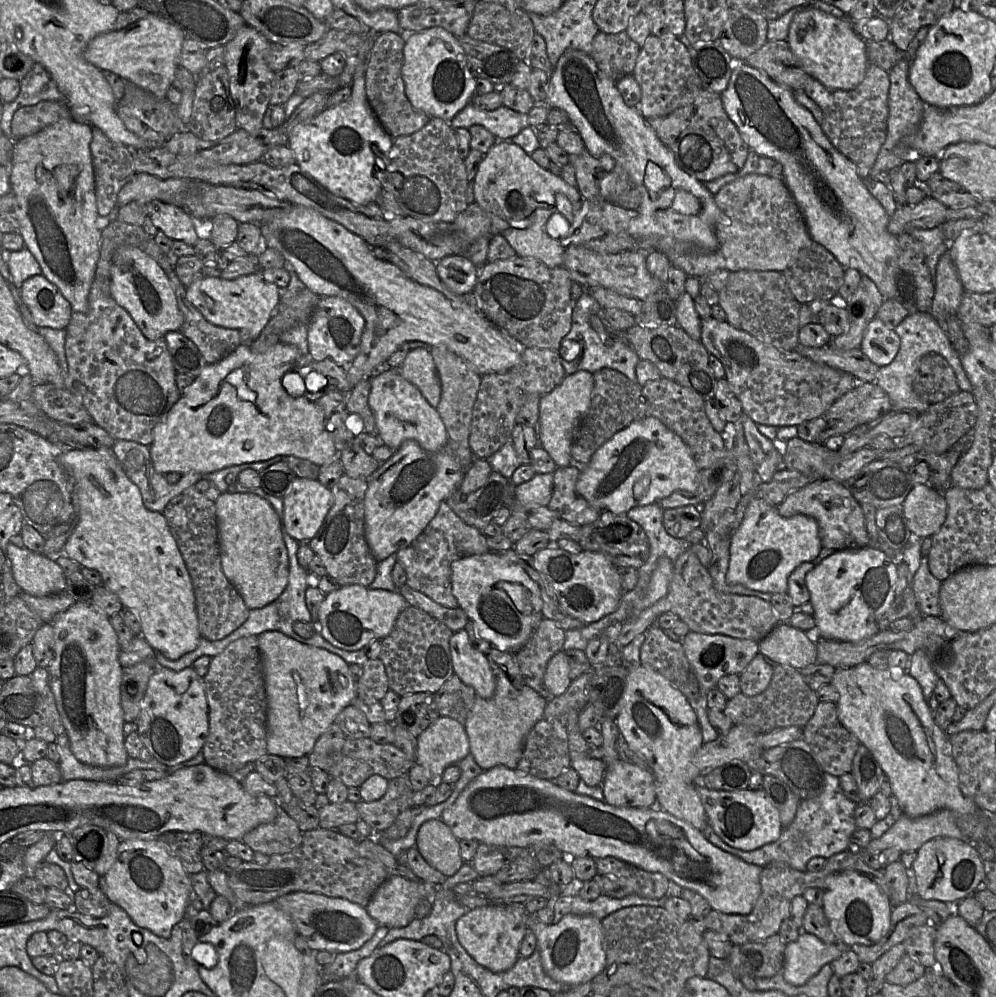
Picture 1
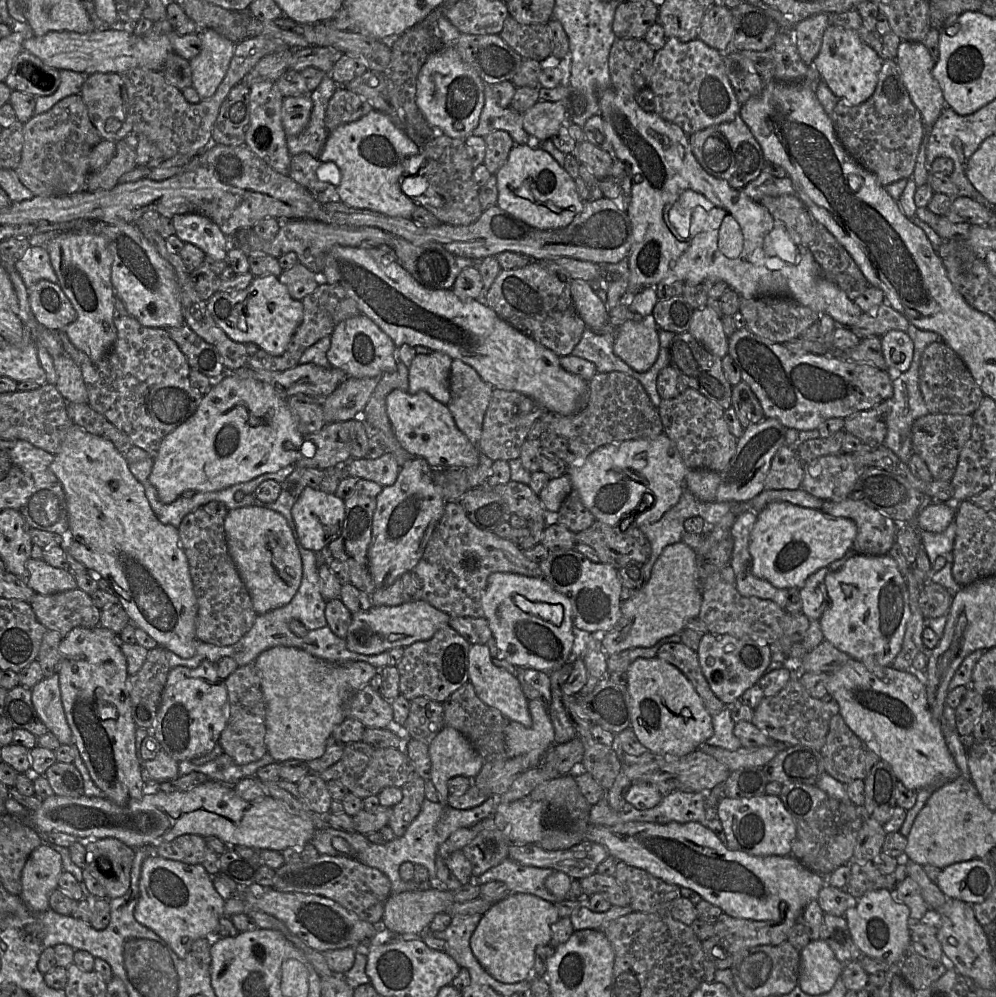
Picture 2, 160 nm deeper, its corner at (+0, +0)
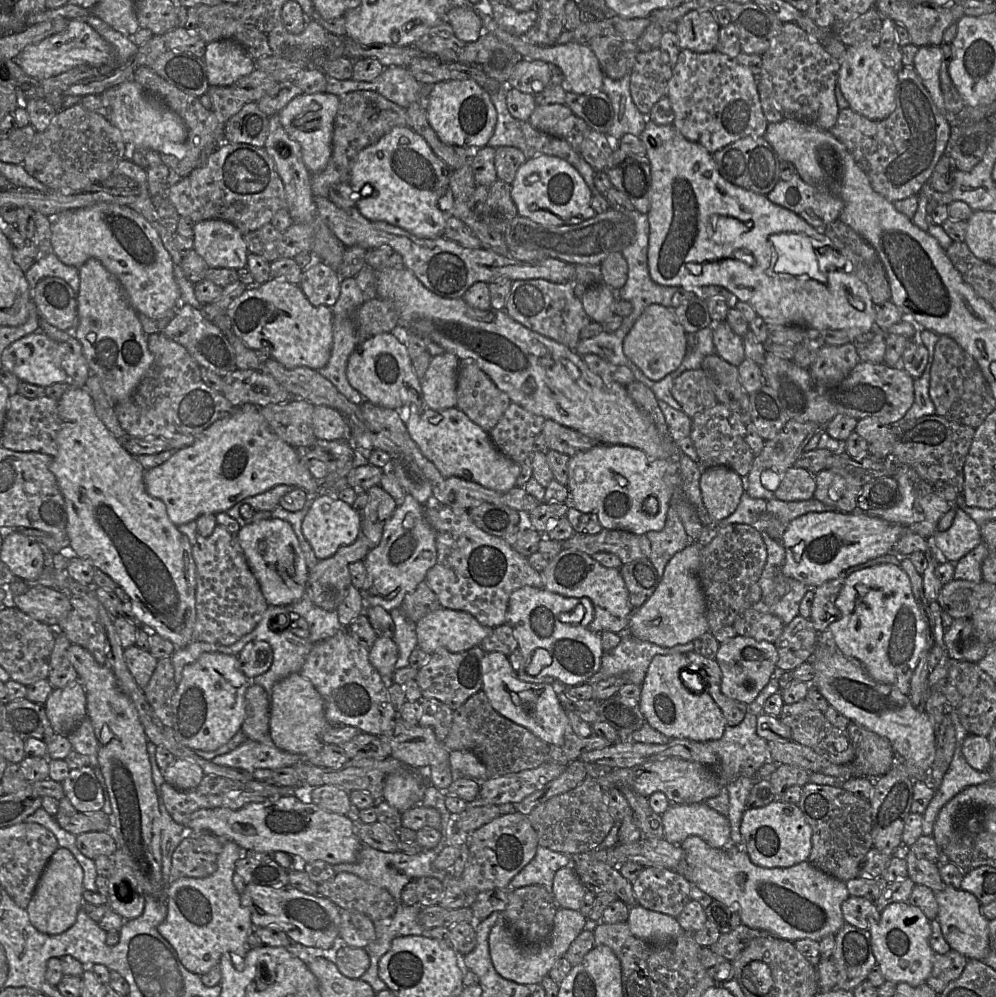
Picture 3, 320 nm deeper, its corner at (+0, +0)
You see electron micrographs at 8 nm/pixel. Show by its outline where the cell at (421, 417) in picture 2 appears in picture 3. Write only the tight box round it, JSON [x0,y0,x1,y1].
[405,406,521,491]

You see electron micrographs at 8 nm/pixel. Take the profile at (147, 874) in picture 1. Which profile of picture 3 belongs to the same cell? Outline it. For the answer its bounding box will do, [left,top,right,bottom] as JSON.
[158,841,255,976]

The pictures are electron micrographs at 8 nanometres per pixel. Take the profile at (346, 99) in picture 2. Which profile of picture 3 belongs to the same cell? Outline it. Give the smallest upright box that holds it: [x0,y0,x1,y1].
[332,90,408,184]

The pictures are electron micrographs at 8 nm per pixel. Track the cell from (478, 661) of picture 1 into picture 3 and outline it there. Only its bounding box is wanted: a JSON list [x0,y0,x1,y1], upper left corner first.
[482,652,572,746]

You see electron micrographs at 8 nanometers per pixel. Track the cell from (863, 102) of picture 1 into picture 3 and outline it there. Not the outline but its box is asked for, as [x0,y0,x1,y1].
[829,66,951,203]

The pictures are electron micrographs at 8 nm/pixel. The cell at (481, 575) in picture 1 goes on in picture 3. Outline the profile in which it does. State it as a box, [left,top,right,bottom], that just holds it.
[506,586,604,687]

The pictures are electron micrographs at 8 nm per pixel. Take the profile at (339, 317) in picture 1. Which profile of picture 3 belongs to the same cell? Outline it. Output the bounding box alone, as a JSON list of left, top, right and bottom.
[346,333,429,414]

